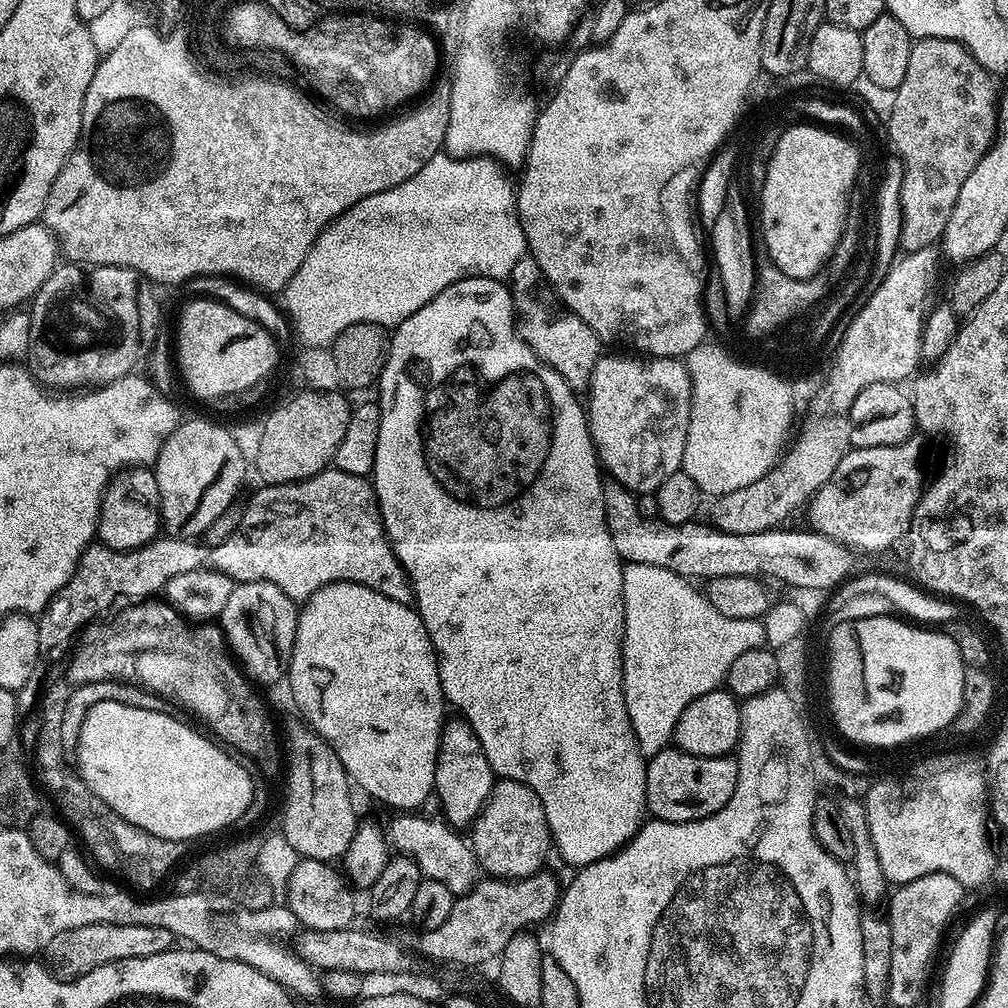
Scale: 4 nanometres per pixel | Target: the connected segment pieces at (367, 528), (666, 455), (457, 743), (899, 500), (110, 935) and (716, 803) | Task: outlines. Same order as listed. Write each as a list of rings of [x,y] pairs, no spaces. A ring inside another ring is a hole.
[[[327,466],[300,483],[264,484],[260,486],[260,489],[249,498],[248,504],[245,503],[243,505],[243,510],[242,522],[238,522],[238,530],[234,530],[234,534],[230,534],[230,538],[226,538],[226,542],[222,542],[222,546],[206,548],[203,543],[196,540],[176,540],[170,535],[165,535],[163,538],[151,540],[150,543],[144,544],[140,548],[134,548],[131,552],[123,552],[121,556],[116,556],[116,560],[112,560],[112,580],[108,580],[108,592],[147,592],[150,598],[152,598],[168,585],[170,578],[178,578],[187,572],[198,572],[208,569],[221,572],[222,575],[228,576],[234,582],[242,584],[258,582],[259,580],[270,582],[274,586],[278,586],[278,590],[282,590],[282,594],[286,594],[290,599],[297,602],[309,600],[315,592],[331,584],[354,582],[355,584],[366,586],[378,594],[386,594],[386,598],[390,598],[399,604],[413,603],[412,586],[408,583],[408,575],[404,573],[404,567],[398,562],[398,558],[392,549],[392,543],[388,541],[388,535],[384,532],[384,524],[380,520],[380,507],[376,504],[376,491],[372,488],[372,481],[369,477],[346,474],[346,470],[338,470],[335,466]]]
[[[608,354],[601,355],[600,359],[596,361],[594,370],[592,371],[592,379],[588,381],[588,386],[586,389],[586,395],[589,396],[589,400],[586,400],[586,415],[588,417],[588,429],[592,435],[592,441],[596,447],[596,454],[600,458],[600,462],[605,473],[608,472],[612,475],[611,479],[615,483],[620,484],[623,488],[627,488],[629,492],[633,494],[639,494],[642,492],[655,492],[656,487],[662,482],[666,482],[666,478],[670,478],[670,474],[681,471],[682,465],[684,463],[684,451],[686,450],[686,434],[688,433],[688,423],[690,422],[690,410],[692,409],[692,379],[688,373],[688,365],[683,359],[680,358],[641,358],[636,354],[624,354],[628,356],[608,356]]]
[[[463,718],[449,719],[440,735],[440,749],[436,759],[434,774],[435,799],[440,799],[443,819],[457,830],[469,827],[492,795],[494,773],[486,758],[486,750],[482,750],[482,742],[478,742],[478,734]]]
[[[911,439],[898,446],[852,448],[838,470],[808,501],[807,527],[849,550],[884,552],[905,539],[920,500],[920,448]]]
[[[95,924],[94,926],[78,926],[78,930],[66,930],[54,938],[50,938],[46,949],[46,964],[61,980],[77,980],[80,976],[90,974],[90,970],[98,970],[98,966],[106,966],[106,962],[114,962],[122,958],[150,958],[153,954],[171,952],[174,938],[166,926],[114,926],[113,924]]]
[[[675,746],[663,748],[658,755],[647,761],[646,770],[646,808],[657,820],[685,824],[691,820],[701,820],[713,816],[730,802],[734,786],[738,786],[738,766],[736,760],[728,756],[695,756]]]

